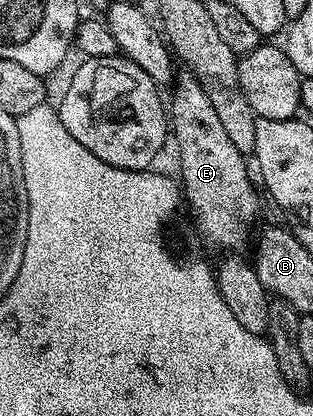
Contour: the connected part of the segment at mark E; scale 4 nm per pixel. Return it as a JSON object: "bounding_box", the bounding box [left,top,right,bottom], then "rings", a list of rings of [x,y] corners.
{"bounding_box":[168,71,259,250],"rings":[[[190,71],[177,73],[174,90],[174,101],[168,104],[168,124],[178,143],[178,164],[182,167],[180,188],[185,203],[201,219],[201,235],[207,245],[226,248],[222,250],[242,250],[246,239],[247,244],[251,239],[250,223],[258,216],[259,189],[256,184],[254,189],[250,181],[247,157],[232,146],[208,94],[204,94],[200,82]]]}

